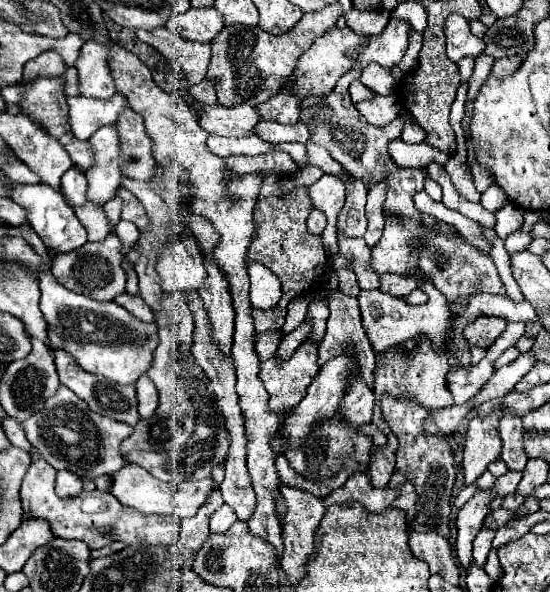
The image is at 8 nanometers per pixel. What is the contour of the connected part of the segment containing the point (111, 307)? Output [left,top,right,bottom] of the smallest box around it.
[19,223,159,385]

